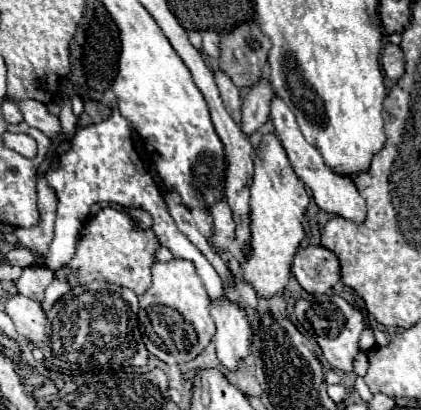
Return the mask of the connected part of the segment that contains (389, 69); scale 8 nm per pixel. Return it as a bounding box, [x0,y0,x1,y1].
[381,45,403,81]

